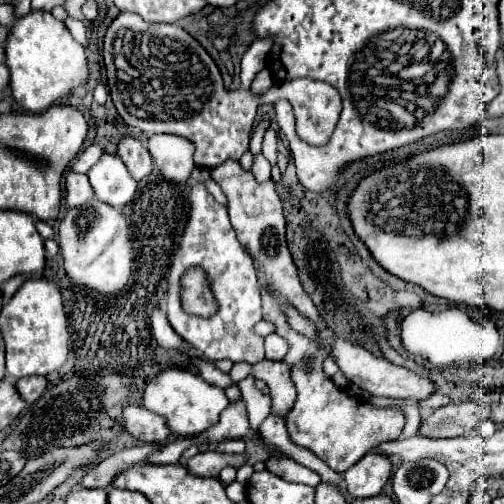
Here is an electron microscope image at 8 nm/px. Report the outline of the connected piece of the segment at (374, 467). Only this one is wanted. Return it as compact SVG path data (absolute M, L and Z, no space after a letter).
M370 451L368 455L364 455L364 459L360 459L344 473L346 489L354 499L374 497L386 485L390 473L392 473L390 459L380 459Z

